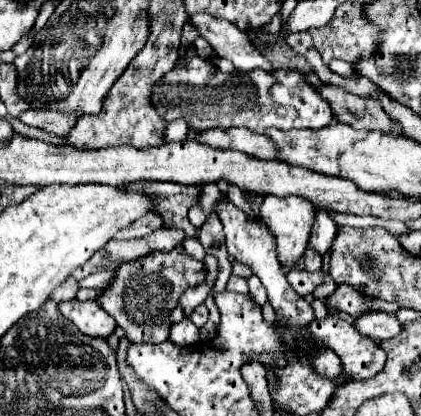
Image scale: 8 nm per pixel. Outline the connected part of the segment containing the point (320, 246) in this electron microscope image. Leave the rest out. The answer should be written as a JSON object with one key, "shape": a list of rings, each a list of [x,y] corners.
{"shape":[[[317,211],[315,213],[315,225],[311,229],[311,237],[309,237],[309,245],[319,253],[319,255],[325,255],[335,239],[335,233],[337,233],[337,225],[333,223],[333,219],[323,213],[323,211]]]}

